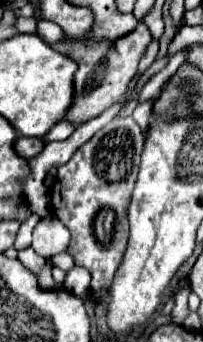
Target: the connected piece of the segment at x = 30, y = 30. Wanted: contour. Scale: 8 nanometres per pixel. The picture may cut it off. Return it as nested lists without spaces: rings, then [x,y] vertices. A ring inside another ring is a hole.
[[[18,16],[16,20],[16,28],[18,32],[26,32],[26,34],[36,34],[36,24],[38,24],[38,18],[24,18],[24,16]]]

